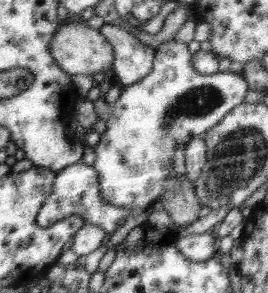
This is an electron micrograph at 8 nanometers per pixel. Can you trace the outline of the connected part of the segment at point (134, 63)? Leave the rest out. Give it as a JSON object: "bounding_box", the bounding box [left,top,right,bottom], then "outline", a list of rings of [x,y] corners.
{"bounding_box":[99,24,156,86],"outline":[[[104,24],[99,30],[101,34],[105,36],[105,39],[109,41],[109,44],[113,45],[113,76],[117,76],[120,79],[121,85],[127,86],[135,84],[135,82],[141,80],[141,78],[143,78],[151,70],[156,49],[141,44],[137,38],[134,38],[132,34],[126,32],[123,28],[121,28],[121,26]]]}

